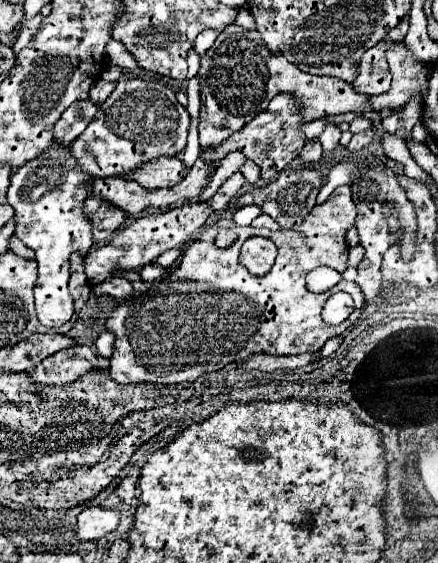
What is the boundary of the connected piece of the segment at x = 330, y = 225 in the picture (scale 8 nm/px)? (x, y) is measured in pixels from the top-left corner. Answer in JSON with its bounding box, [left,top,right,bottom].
[105,185,365,383]

